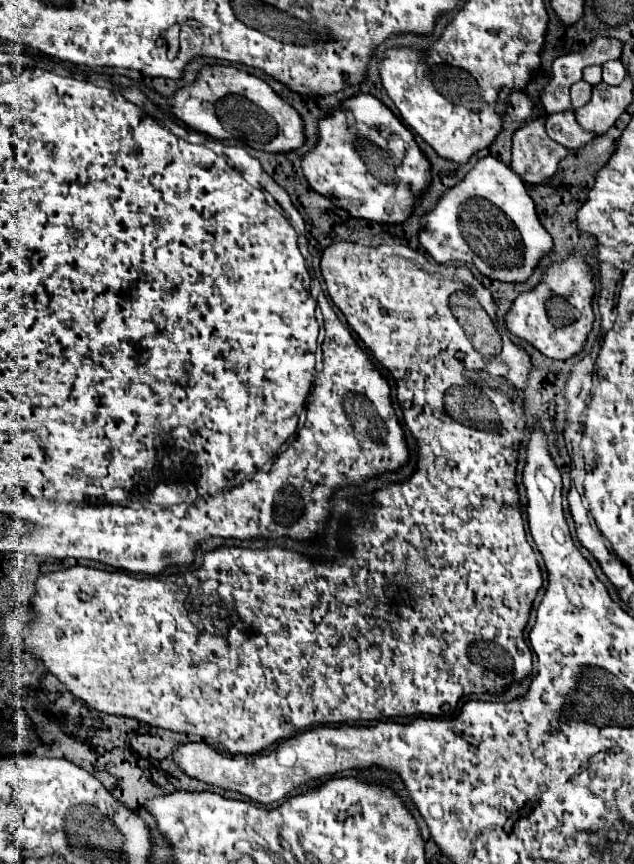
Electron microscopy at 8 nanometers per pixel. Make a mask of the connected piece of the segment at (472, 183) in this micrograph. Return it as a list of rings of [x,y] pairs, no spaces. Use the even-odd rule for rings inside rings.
[[[492,155],[478,159],[474,169],[470,169],[460,183],[446,189],[440,195],[436,207],[420,217],[418,239],[430,253],[430,257],[438,263],[472,263],[482,275],[498,281],[526,281],[534,271],[538,259],[552,251],[552,237],[540,225],[534,211],[534,201],[526,193],[522,179],[508,165]]]

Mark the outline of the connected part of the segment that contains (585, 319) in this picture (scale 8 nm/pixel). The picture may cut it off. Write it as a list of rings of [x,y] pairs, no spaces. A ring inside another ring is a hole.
[[[572,251],[566,259],[552,263],[542,281],[526,293],[520,293],[512,307],[508,309],[504,321],[510,333],[522,337],[546,357],[552,359],[568,359],[574,353],[582,351],[584,341],[592,329],[594,313],[592,313],[592,297],[594,297],[594,283],[592,283],[592,269],[586,255]]]

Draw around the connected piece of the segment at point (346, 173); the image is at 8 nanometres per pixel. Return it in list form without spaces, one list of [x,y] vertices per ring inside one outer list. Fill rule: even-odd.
[[[358,95],[358,97],[350,97],[350,99],[344,99],[344,103],[336,105],[336,109],[328,115],[328,117],[322,117],[318,119],[318,141],[314,145],[312,151],[308,151],[306,155],[300,157],[300,165],[302,165],[302,171],[304,171],[304,177],[306,181],[310,183],[310,187],[318,193],[322,193],[324,197],[336,197],[336,199],[346,199],[346,211],[352,215],[352,217],[362,217],[362,219],[370,219],[370,221],[380,221],[380,223],[404,223],[408,219],[408,215],[412,213],[412,207],[414,207],[414,197],[418,193],[422,193],[428,183],[430,183],[430,163],[428,159],[424,157],[424,153],[418,149],[412,133],[402,125],[402,121],[382,103],[378,101],[374,95]]]

